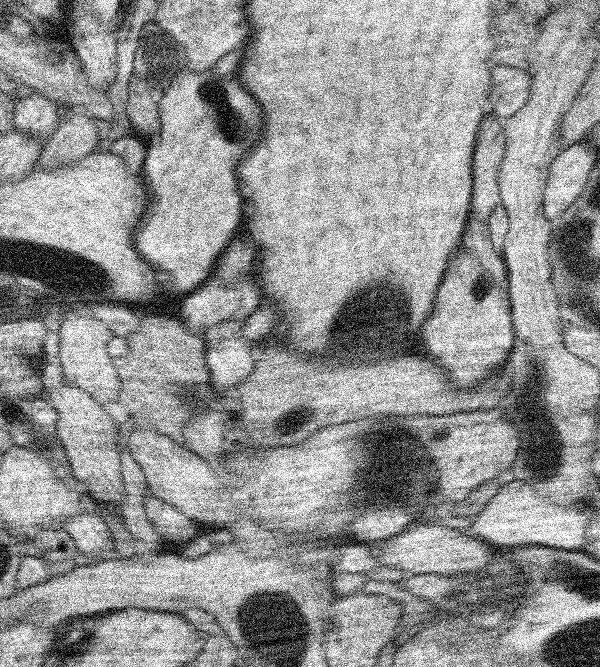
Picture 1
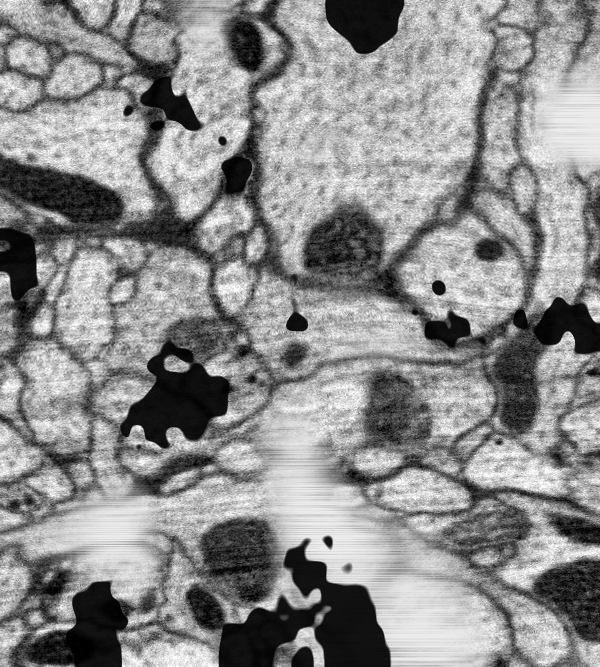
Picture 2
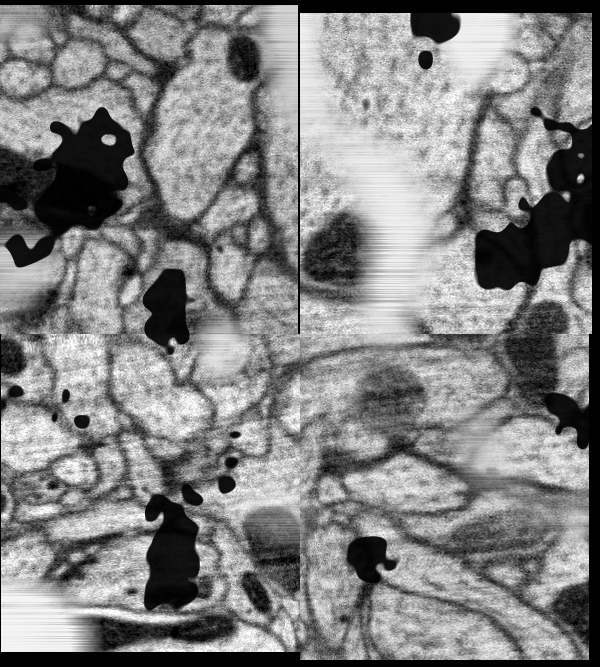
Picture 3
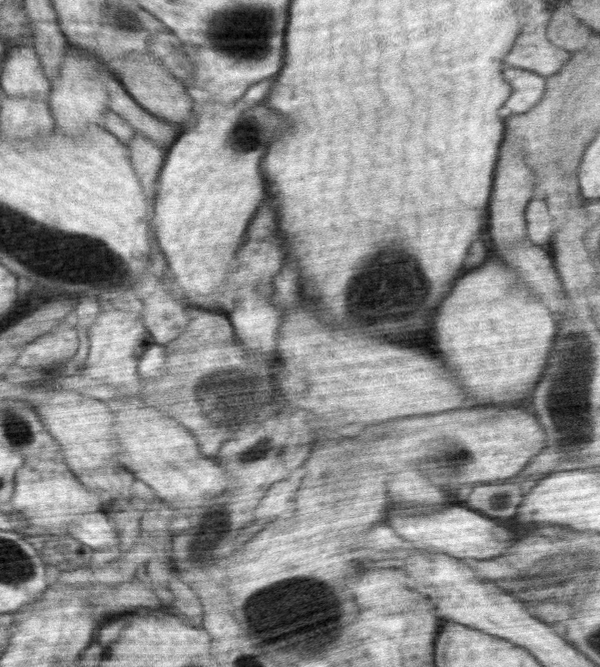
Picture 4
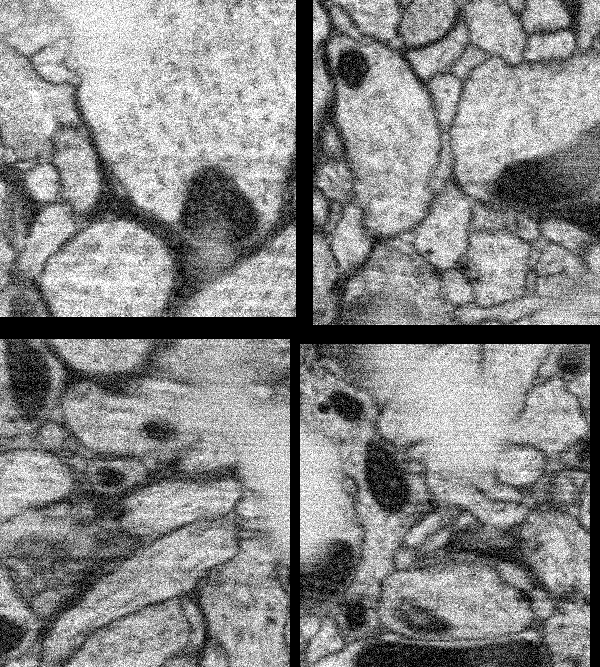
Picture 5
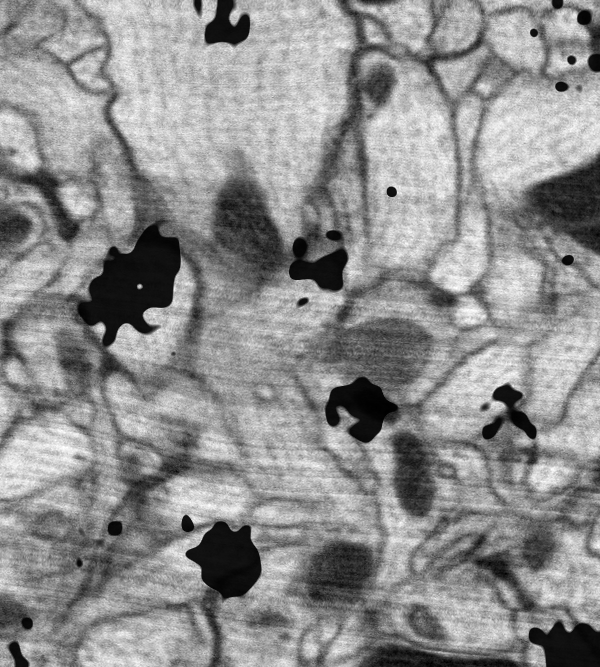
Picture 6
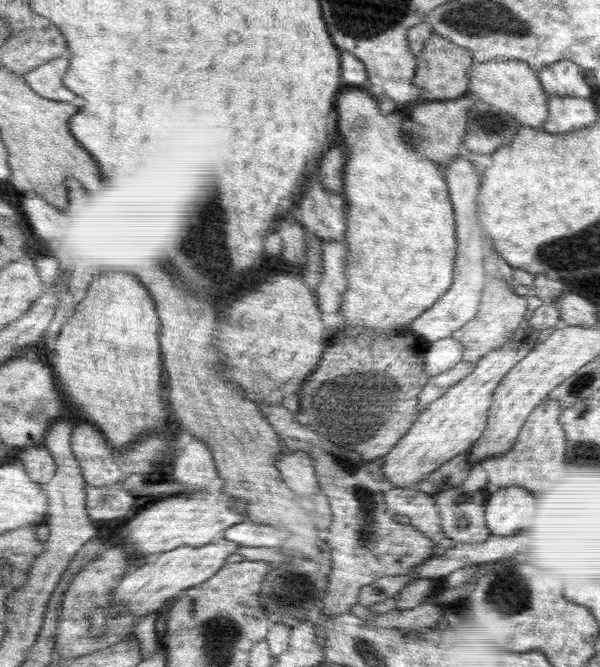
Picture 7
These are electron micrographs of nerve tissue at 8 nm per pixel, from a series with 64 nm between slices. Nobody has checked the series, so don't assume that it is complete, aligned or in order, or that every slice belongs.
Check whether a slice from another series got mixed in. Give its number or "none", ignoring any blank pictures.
none

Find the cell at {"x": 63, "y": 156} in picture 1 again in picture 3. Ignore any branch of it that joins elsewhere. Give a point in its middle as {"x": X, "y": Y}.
{"x": 79, "y": 64}

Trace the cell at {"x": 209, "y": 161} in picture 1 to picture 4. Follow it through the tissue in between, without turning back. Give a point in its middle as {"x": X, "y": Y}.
{"x": 209, "y": 190}

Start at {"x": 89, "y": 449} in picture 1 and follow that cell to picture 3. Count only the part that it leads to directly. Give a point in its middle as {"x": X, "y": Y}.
{"x": 82, "y": 384}

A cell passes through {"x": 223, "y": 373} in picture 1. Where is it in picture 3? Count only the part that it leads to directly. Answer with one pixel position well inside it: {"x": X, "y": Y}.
{"x": 227, "y": 275}

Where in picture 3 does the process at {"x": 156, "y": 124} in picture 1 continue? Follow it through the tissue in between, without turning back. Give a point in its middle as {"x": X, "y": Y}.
{"x": 162, "y": 37}

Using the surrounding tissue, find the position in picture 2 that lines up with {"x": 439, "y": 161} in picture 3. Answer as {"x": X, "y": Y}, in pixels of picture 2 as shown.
{"x": 446, "y": 145}

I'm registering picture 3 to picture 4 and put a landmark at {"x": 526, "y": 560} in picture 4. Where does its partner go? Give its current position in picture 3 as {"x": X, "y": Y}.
{"x": 484, "y": 515}

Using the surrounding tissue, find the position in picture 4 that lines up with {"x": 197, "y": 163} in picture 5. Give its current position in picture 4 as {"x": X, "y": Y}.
{"x": 402, "y": 221}

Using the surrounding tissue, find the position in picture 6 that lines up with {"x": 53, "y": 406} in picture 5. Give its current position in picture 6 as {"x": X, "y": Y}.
{"x": 94, "y": 387}

